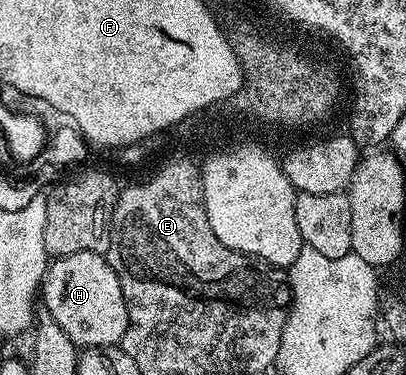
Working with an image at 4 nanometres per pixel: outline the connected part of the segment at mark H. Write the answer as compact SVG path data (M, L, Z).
M80 251L76 255L55 257L46 266L46 276L42 278L40 301L50 312L52 319L72 339L75 346L82 349L118 345L122 336L128 331L128 307L124 303L124 291L116 271L112 271L109 260L101 253Z

